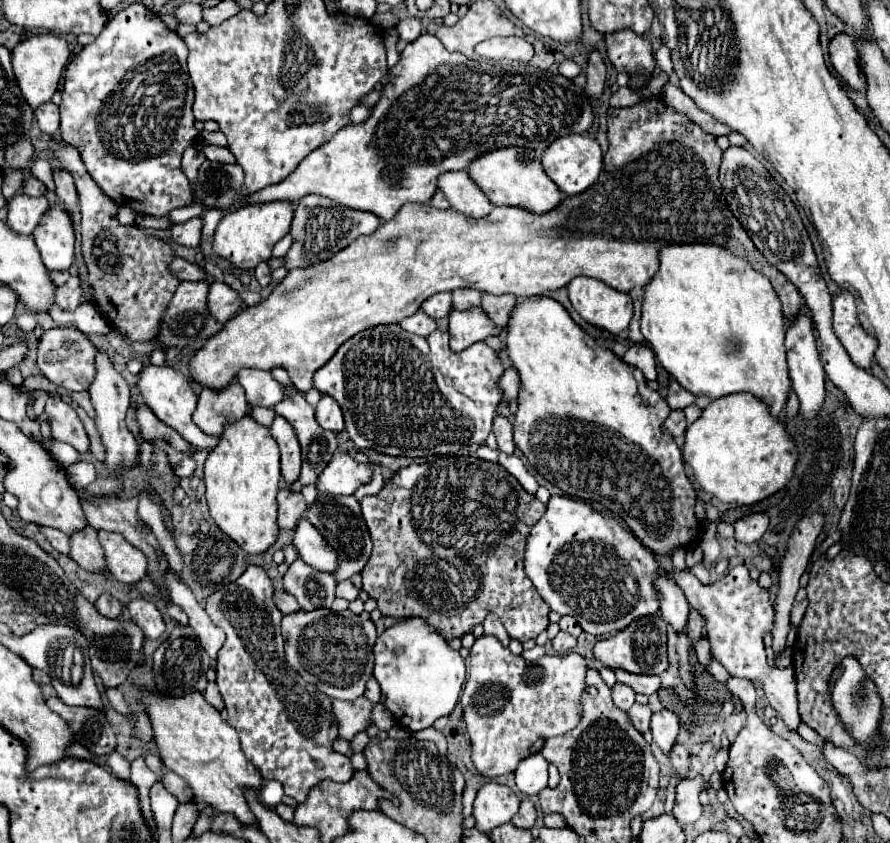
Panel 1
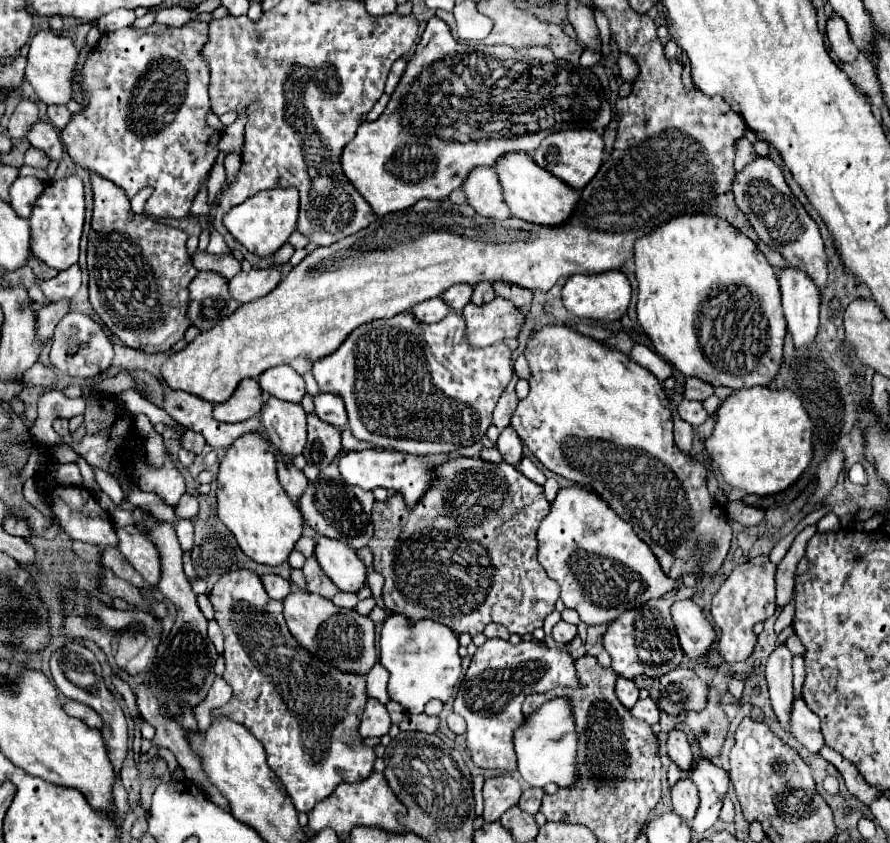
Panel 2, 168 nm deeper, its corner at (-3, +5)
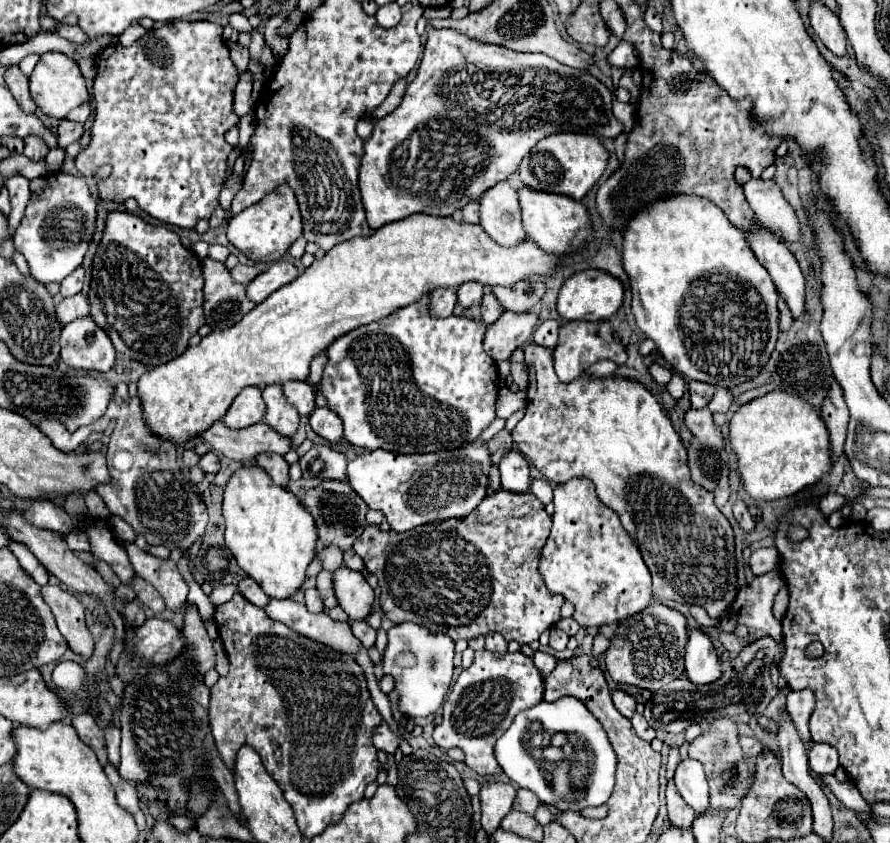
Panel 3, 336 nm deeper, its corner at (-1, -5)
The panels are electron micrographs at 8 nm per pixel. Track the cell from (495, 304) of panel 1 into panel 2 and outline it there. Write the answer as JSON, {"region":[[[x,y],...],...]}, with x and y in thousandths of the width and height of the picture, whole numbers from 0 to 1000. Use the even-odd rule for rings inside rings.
{"region":[[[557,333],[555,345],[557,345],[560,352],[573,355],[584,367],[591,364],[598,357],[598,345],[596,343],[589,343],[584,338],[575,338],[575,336],[569,336],[569,333]]]}

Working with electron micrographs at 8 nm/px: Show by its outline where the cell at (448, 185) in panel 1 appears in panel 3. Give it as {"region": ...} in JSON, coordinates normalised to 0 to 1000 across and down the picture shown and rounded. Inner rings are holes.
{"region":[[[569,215],[551,222],[539,236],[539,267],[562,291],[575,293],[582,284],[591,284],[584,262],[582,231]]]}

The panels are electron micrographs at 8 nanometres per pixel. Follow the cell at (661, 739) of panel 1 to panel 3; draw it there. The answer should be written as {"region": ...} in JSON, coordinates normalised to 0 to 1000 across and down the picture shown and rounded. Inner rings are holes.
{"region":[[[766,900],[760,910],[757,926],[760,926],[762,941],[782,964],[796,962],[796,929],[791,922],[789,905],[780,900]]]}

